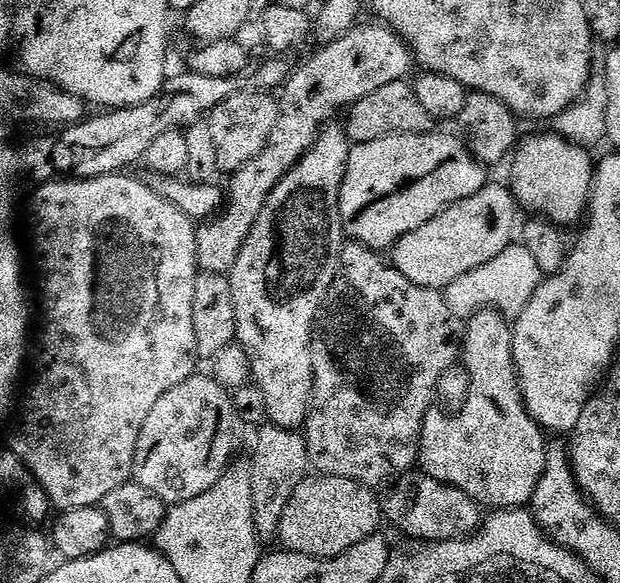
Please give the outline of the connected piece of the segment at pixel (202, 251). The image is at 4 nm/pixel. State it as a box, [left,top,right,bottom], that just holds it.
[195,23,413,274]

